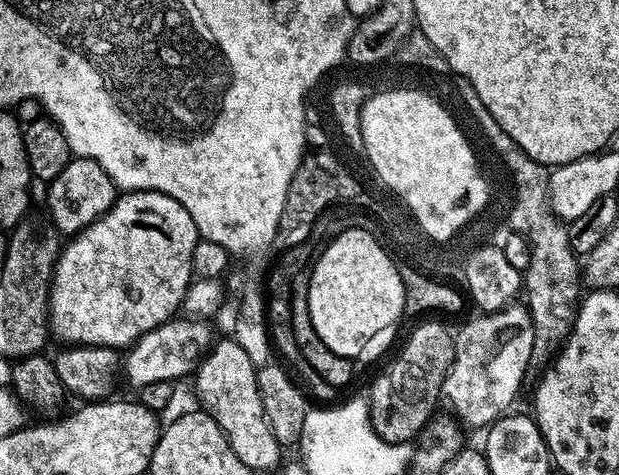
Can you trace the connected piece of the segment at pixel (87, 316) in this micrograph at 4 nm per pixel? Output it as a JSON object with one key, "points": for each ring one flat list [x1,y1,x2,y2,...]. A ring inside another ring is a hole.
{"points":[[128,192,119,195,114,205,99,220,92,222,84,231,69,237,63,243,62,253,58,255,58,261,54,264,54,274,50,278,50,319,48,328,53,339,55,336,56,339,63,340,61,343,66,346,102,344,106,348,115,350,129,349,137,342,139,336,148,334,154,327,169,321,179,309,182,300,186,296,186,290,192,283,190,271,192,250,197,246,199,239,198,231,188,214,188,210,184,210,184,206,180,206,180,202,176,202,171,196,165,196,159,192]]}

